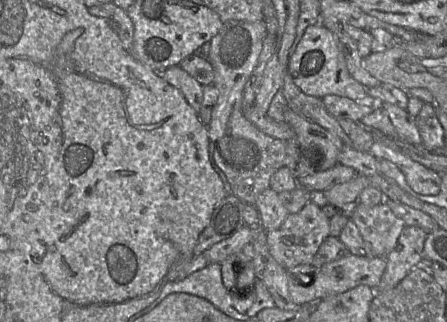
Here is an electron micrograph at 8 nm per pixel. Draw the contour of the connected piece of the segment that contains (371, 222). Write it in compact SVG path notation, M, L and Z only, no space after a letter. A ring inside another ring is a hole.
M357 202L349 207L349 218L358 227L374 256L387 257L394 250L405 222L385 203L366 206Z

